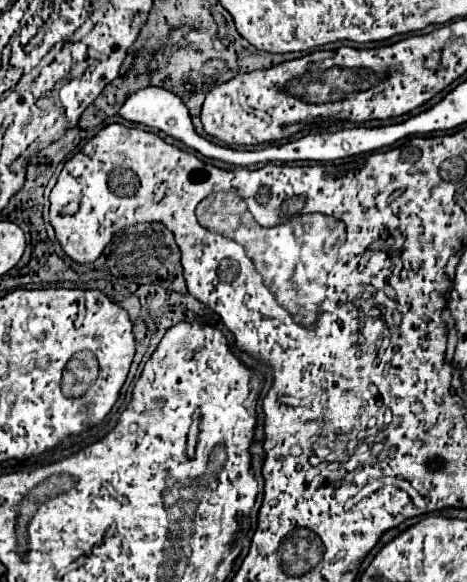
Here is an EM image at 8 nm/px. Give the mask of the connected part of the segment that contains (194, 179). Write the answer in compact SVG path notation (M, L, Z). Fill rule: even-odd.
M113 123L95 133L85 147L63 165L57 185L49 196L49 219L63 251L77 263L95 261L115 231L127 225L139 221L163 223L173 231L181 251L189 293L221 317L223 325L233 331L241 351L269 361L275 379L265 399L285 401L291 409L291 397L295 397L295 393L315 389L315 365L311 365L311 361L323 361L323 345L327 345L331 353L339 353L339 345L343 345L339 337L351 337L351 333L355 333L355 325L351 325L355 317L321 317L319 329L297 325L265 287L253 261L245 255L245 249L233 239L199 225L195 205L215 191L235 191L249 205L259 225L275 227L283 221L279 217L283 201L295 195L315 195L323 173L323 165L289 167L273 163L261 169L219 169L211 163L203 163L193 153L165 143L155 133ZM223 259L235 261L233 275L227 273L225 279L219 275Z

